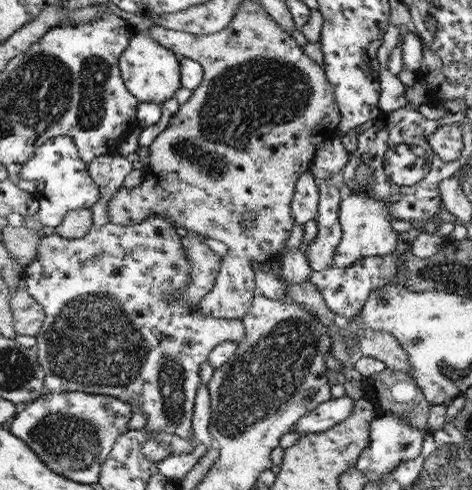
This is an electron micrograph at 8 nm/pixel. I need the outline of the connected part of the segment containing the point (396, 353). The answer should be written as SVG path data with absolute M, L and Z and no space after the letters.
M370 330L364 336L356 337L356 340L362 345L364 353L375 358L382 358L387 368L393 368L407 374L411 370L408 353L400 347L394 334Z

